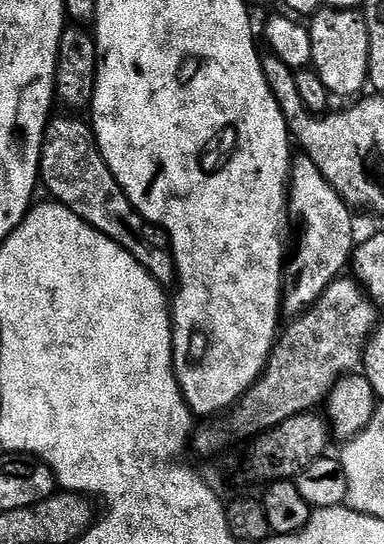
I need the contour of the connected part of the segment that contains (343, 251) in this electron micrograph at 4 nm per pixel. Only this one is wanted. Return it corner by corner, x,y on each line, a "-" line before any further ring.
299,153
293,159
290,168
290,189
288,191
288,214
292,219
292,230
298,233
298,247
293,247
292,257
284,270
284,281
282,284
282,309
287,315
297,316
309,310
310,305
328,289
332,283
343,277
342,270
351,265
356,249
356,239
354,240
354,218
351,207
346,205
346,201
335,192
332,184
316,168
313,160
307,154

